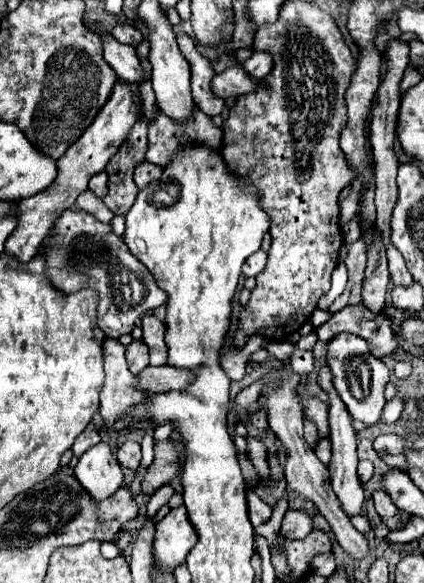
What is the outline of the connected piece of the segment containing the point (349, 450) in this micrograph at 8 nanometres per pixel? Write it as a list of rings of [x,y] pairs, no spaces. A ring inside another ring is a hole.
[[[323,365],[319,369],[319,385],[323,391],[327,391],[329,395],[329,425],[331,425],[331,443],[333,443],[333,459],[329,463],[329,471],[331,471],[331,485],[333,485],[333,491],[335,495],[339,497],[343,509],[347,511],[347,515],[359,515],[361,513],[361,505],[363,505],[363,487],[361,487],[361,481],[357,477],[357,437],[355,437],[355,431],[353,431],[353,425],[351,425],[351,417],[349,417],[349,411],[345,409],[343,401],[337,397],[333,385],[331,385],[331,373],[329,373],[329,367]]]

